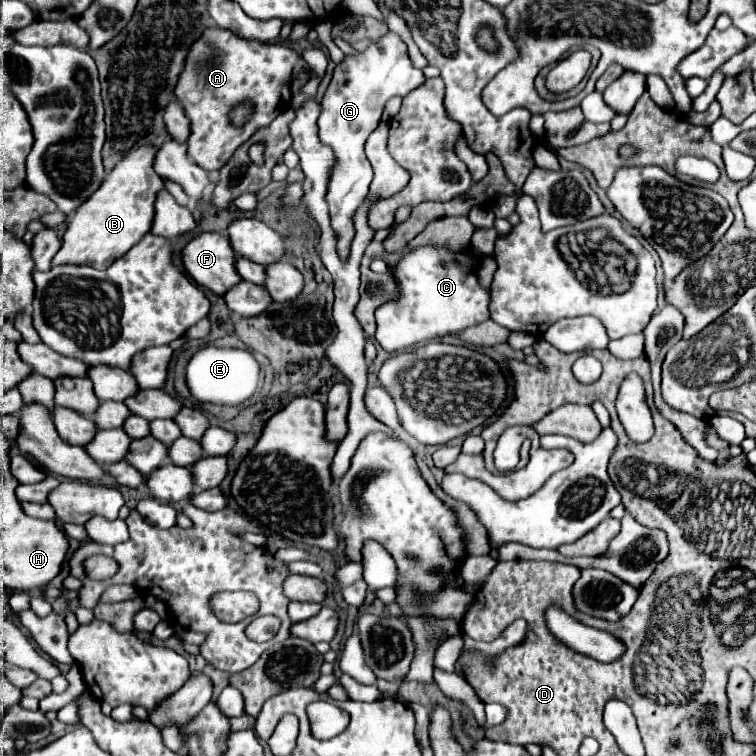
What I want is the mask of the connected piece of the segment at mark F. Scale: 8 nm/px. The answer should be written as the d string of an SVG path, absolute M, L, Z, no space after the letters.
M197 234L183 246L181 260L187 274L201 288L211 290L213 294L221 296L225 290L241 280L235 270L235 252L223 234Z

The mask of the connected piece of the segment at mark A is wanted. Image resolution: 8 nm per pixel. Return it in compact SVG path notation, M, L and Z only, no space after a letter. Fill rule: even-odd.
M207 28L203 36L189 46L185 66L175 86L177 100L183 104L185 116L191 122L191 134L187 138L189 158L203 170L219 170L243 142L259 128L269 126L287 108L289 78L297 62L299 54L285 42L245 40L225 28ZM245 98L257 104L255 126L233 128L227 122L227 112Z

